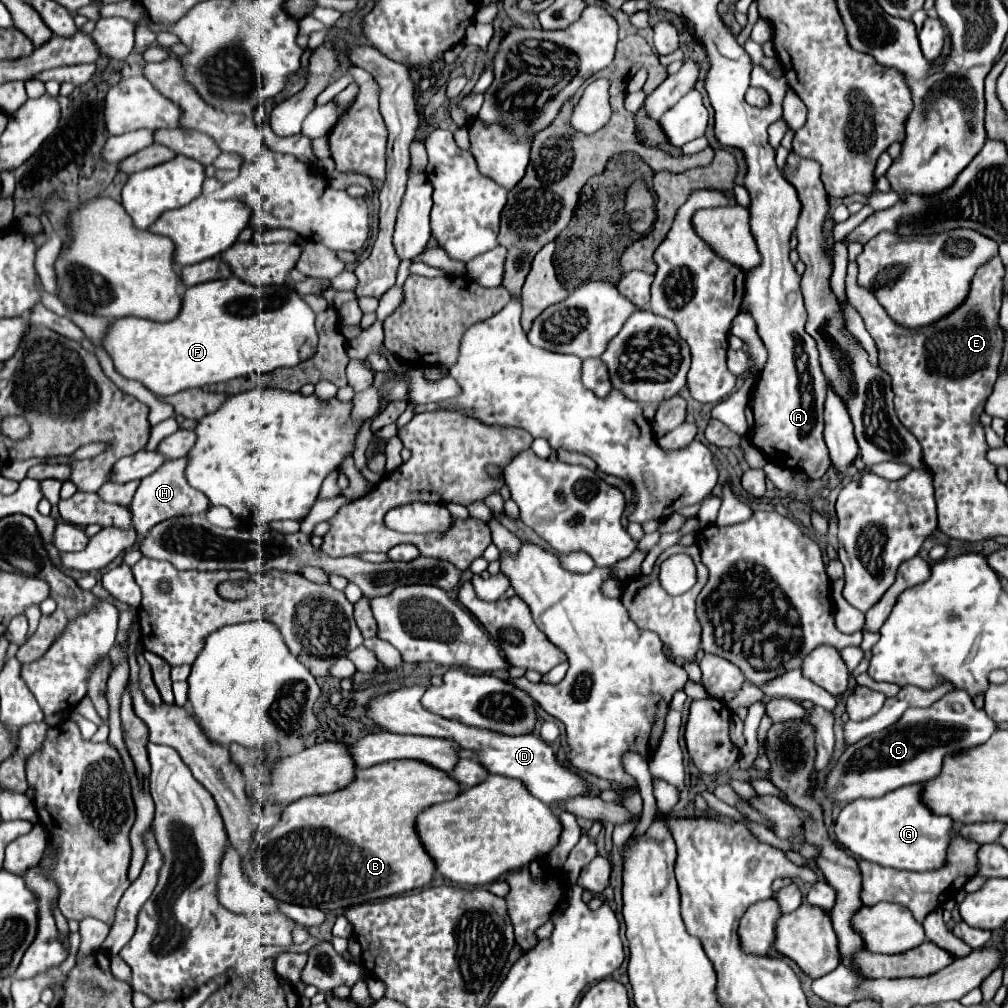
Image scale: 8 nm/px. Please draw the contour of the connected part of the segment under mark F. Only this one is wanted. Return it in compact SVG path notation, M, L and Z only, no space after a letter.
M236 276L188 288L182 296L180 314L172 322L152 322L128 316L112 320L104 332L104 350L114 360L116 372L128 380L144 384L158 396L172 396L186 388L202 388L206 384L218 384L254 372L272 372L276 368L296 366L316 352L316 344L318 334L314 328L314 312L308 304L304 304L300 294L286 284L254 288Z

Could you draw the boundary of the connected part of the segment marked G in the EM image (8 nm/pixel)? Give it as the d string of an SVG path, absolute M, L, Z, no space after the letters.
M922 784L896 788L882 798L846 804L834 822L836 840L854 856L884 868L926 872L944 866L952 818L936 816L920 800Z

